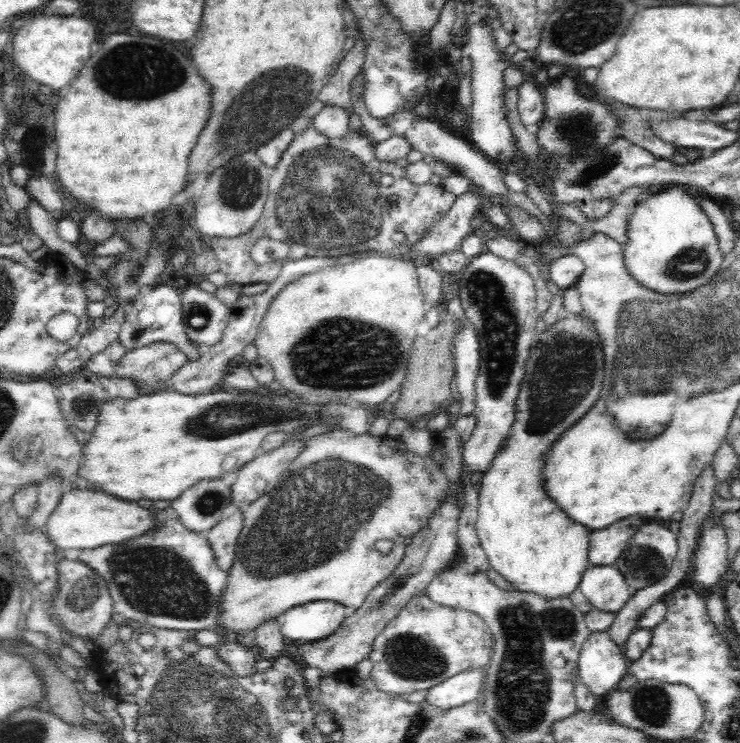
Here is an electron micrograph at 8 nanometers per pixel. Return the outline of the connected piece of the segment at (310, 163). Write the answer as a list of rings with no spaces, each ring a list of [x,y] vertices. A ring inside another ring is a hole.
[[[310,126],[310,128],[306,129],[299,135],[295,136],[295,140],[292,142],[292,145],[282,154],[282,158],[280,158],[280,162],[278,162],[278,166],[276,168],[270,170],[269,173],[269,195],[266,200],[266,204],[264,206],[263,214],[260,216],[258,222],[256,222],[254,228],[252,230],[246,232],[246,234],[242,234],[237,236],[236,238],[212,238],[208,239],[209,247],[214,250],[217,260],[219,262],[219,271],[224,274],[227,283],[229,283],[232,287],[239,288],[242,286],[247,286],[250,284],[258,284],[258,283],[266,283],[270,284],[274,282],[280,273],[281,268],[286,264],[286,262],[294,262],[294,260],[300,260],[300,258],[312,258],[318,256],[350,256],[350,254],[358,254],[358,252],[392,252],[395,256],[401,256],[402,253],[407,253],[409,246],[414,244],[414,241],[422,234],[425,233],[432,223],[435,220],[440,220],[442,215],[450,208],[450,205],[454,202],[455,195],[446,192],[441,185],[434,186],[429,182],[426,184],[420,184],[420,186],[416,186],[412,184],[406,176],[405,168],[400,167],[397,164],[388,164],[387,162],[378,162],[373,155],[372,144],[365,136],[362,136],[358,133],[348,132],[346,134],[346,139],[330,141],[330,139],[322,136],[319,132],[315,131],[315,128]],[[390,194],[397,194],[399,196],[399,205],[395,207],[390,207],[386,204],[386,197]],[[396,232],[402,232],[404,234],[404,240],[402,242],[398,242],[392,239],[392,235],[396,234]],[[260,237],[270,237],[274,240],[283,242],[287,244],[290,248],[290,252],[279,261],[274,261],[266,264],[255,264],[252,262],[250,258],[250,249],[251,246],[256,242],[257,238]]]

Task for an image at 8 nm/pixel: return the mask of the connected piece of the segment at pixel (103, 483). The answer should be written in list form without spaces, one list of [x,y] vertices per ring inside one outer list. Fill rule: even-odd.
[[[275,387],[256,393],[218,390],[191,396],[167,391],[150,393],[137,400],[117,399],[102,404],[96,420],[96,430],[92,432],[90,440],[82,445],[84,458],[80,462],[79,476],[94,482],[106,494],[133,502],[140,498],[151,501],[176,500],[198,482],[225,480],[228,475],[238,473],[260,454],[262,441],[268,434],[281,432],[289,437],[312,426],[324,426],[326,430],[341,428],[358,436],[370,432],[368,411],[361,404],[312,400],[293,396]]]

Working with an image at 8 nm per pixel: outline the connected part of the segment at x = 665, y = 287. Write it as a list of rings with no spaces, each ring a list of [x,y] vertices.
[[[685,186],[646,194],[628,217],[622,262],[628,276],[658,294],[688,292],[707,283],[723,262],[714,225]]]

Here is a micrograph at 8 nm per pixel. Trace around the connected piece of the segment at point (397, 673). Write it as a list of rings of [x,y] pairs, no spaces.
[[[425,594],[414,596],[406,608],[390,620],[390,624],[376,637],[369,656],[373,668],[371,677],[384,692],[408,695],[440,684],[443,680],[469,668],[486,667],[494,652],[494,638],[488,624],[469,611],[438,606]]]

